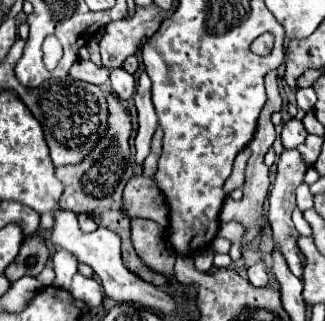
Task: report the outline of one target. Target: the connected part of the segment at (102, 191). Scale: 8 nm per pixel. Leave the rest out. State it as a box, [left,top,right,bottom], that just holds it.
[57,91,167,285]

